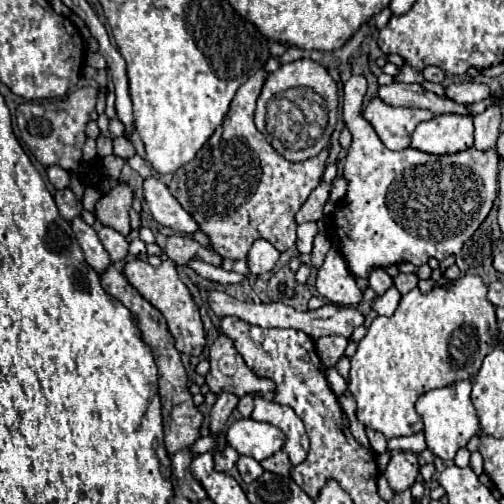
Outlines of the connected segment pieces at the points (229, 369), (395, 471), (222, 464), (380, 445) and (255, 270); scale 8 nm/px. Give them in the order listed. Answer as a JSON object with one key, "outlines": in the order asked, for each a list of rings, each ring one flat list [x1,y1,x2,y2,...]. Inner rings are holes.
{"outlines":[[[220,335,210,347,210,371,206,375,206,385,214,395,236,393,238,397,244,397,256,391,264,393,266,399,272,399,272,391,276,391,270,379,262,379,252,373,234,343,224,335]],[[392,451,390,463,384,471,384,477,388,479,390,487,400,493,404,489,410,489,418,475,418,457,412,451]],[[226,445,224,451,214,451,214,467,216,467,216,471,230,471,234,467,234,463,238,461,238,457,240,455,230,445]],[[366,427,366,435,368,435,368,441,370,441,372,449,374,449,378,455,384,455,384,453,388,451,388,447,386,447,386,441,388,441,388,439,386,439,380,431,374,431,374,429]],[[264,239,256,241,248,253,248,269,252,275,260,275,266,271,272,271,272,267,278,261,278,251]]]}

